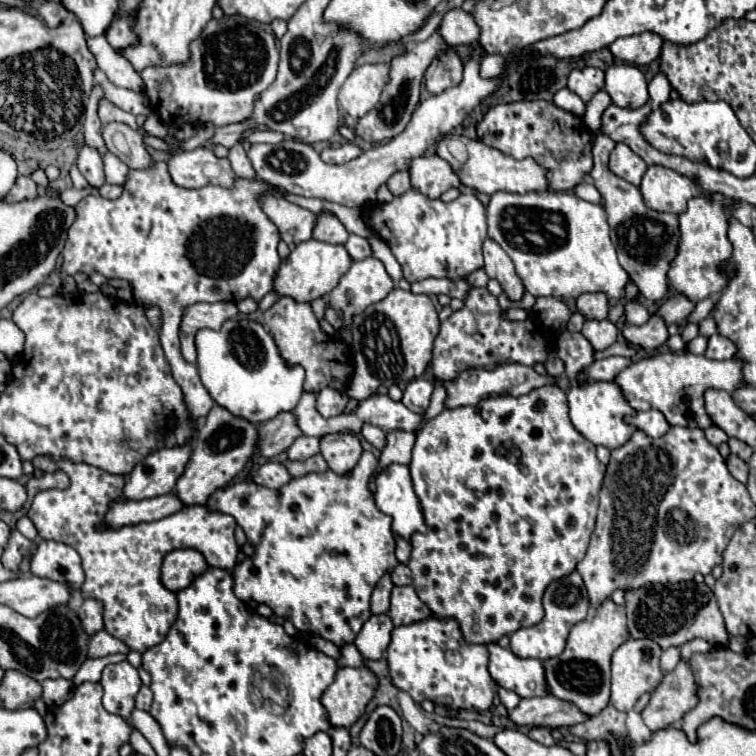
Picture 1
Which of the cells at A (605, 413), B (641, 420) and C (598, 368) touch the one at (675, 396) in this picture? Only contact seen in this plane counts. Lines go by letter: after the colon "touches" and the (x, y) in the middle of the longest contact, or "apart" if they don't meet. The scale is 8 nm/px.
A: touches (624, 395)
B: touches (659, 411)
C: touches (621, 371)

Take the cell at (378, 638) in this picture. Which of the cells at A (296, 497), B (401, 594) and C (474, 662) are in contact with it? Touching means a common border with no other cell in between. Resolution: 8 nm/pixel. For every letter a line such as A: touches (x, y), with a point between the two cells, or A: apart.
A: touches (361, 628)
B: touches (391, 619)
C: touches (389, 640)

